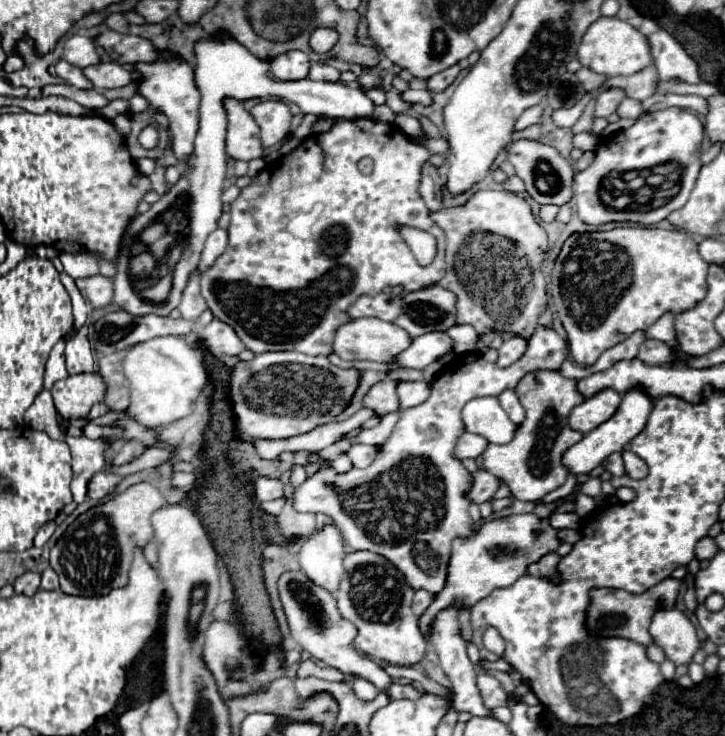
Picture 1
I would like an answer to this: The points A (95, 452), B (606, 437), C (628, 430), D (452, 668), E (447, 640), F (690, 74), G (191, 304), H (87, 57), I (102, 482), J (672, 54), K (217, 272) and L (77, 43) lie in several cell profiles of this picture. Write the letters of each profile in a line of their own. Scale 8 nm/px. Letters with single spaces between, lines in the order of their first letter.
A
B C
D E
F J
G
H L
I
K

